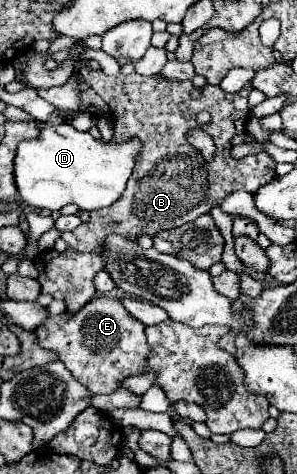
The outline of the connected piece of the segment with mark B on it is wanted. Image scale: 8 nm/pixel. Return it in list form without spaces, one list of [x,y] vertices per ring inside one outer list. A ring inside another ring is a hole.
[[[81,67],[79,73],[111,107],[115,131],[113,139],[125,141],[125,137],[131,135],[137,135],[139,139],[143,137],[145,151],[141,151],[141,157],[137,159],[137,169],[129,177],[125,193],[113,205],[109,205],[109,209],[99,209],[97,213],[91,213],[89,223],[81,223],[77,229],[61,233],[69,245],[63,253],[51,249],[41,251],[33,259],[33,265],[39,271],[37,279],[43,287],[41,291],[55,299],[63,299],[69,313],[75,313],[75,309],[81,309],[95,297],[93,277],[105,265],[101,243],[105,243],[107,235],[119,233],[125,239],[137,241],[139,235],[155,237],[161,229],[181,227],[183,223],[195,221],[199,215],[209,213],[213,207],[221,205],[221,201],[233,191],[255,193],[257,187],[269,183],[275,177],[277,165],[267,153],[247,155],[241,159],[231,155],[231,139],[245,131],[249,117],[247,95],[253,89],[251,83],[247,83],[237,93],[225,93],[219,85],[205,85],[203,89],[197,89],[191,81],[157,81],[157,77],[143,77],[138,73],[129,77],[109,77],[103,71],[91,67]],[[197,111],[207,111],[211,115],[211,123],[205,125],[217,147],[211,161],[205,161],[203,155],[185,137],[189,129],[197,126]]]

